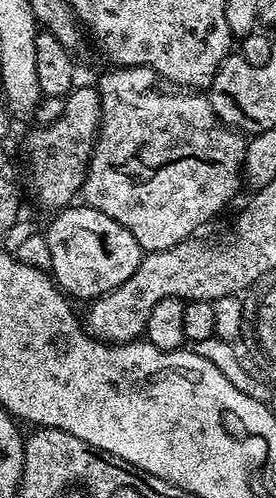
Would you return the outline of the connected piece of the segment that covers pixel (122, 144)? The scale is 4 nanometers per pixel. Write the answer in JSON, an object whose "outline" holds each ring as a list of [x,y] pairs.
{"outline":[[[125,66],[111,68],[108,74],[103,74],[97,81],[99,99],[101,100],[101,112],[103,120],[99,128],[99,136],[95,144],[95,152],[91,156],[91,163],[87,165],[87,175],[83,181],[81,198],[88,206],[92,206],[97,212],[117,220],[117,224],[124,226],[137,240],[137,244],[143,251],[164,250],[173,248],[173,244],[181,244],[185,239],[192,237],[214,214],[223,210],[223,205],[235,194],[235,177],[240,177],[243,160],[247,156],[248,139],[242,133],[236,132],[225,125],[213,112],[210,97],[199,92],[171,92],[175,94],[162,94],[155,87],[157,75],[147,66]]]}

